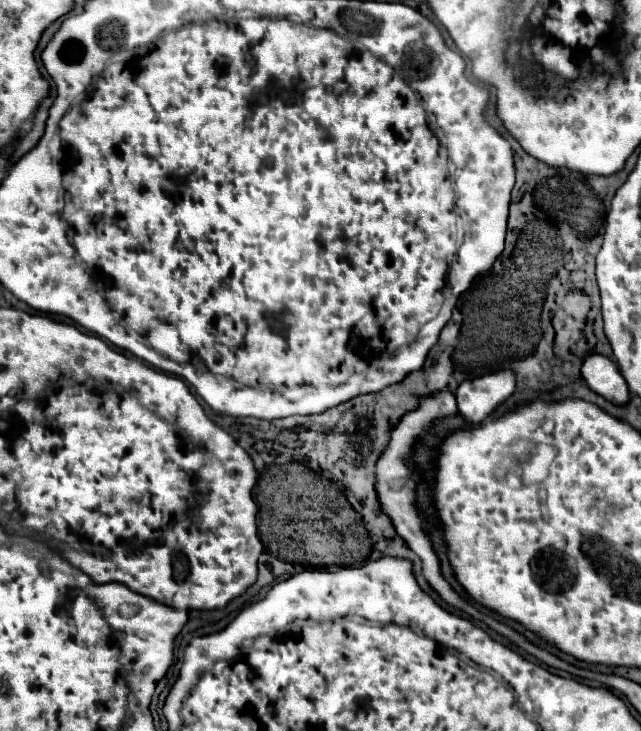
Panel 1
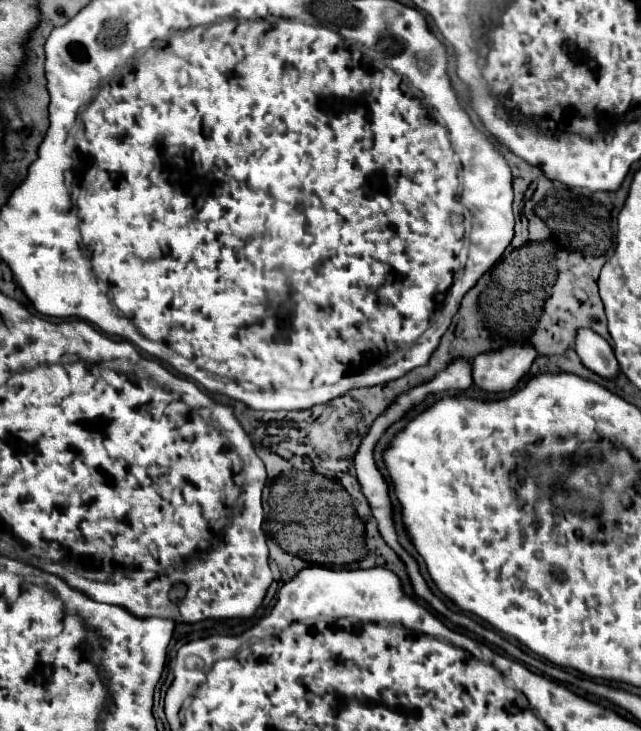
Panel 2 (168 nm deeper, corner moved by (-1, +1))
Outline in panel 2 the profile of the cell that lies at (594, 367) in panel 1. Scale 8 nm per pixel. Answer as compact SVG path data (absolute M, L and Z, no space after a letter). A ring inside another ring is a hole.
M582 329L582 331L578 331L574 349L576 349L582 365L586 365L590 371L600 375L602 379L616 379L620 367L614 357L614 351L606 339L598 337L590 329Z

